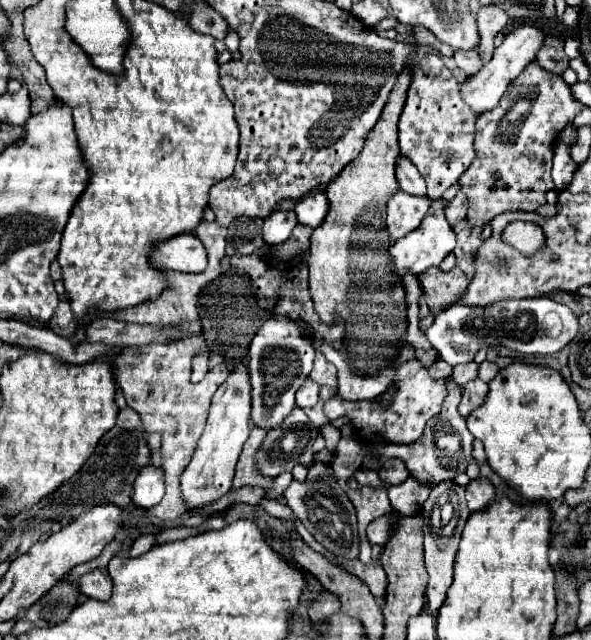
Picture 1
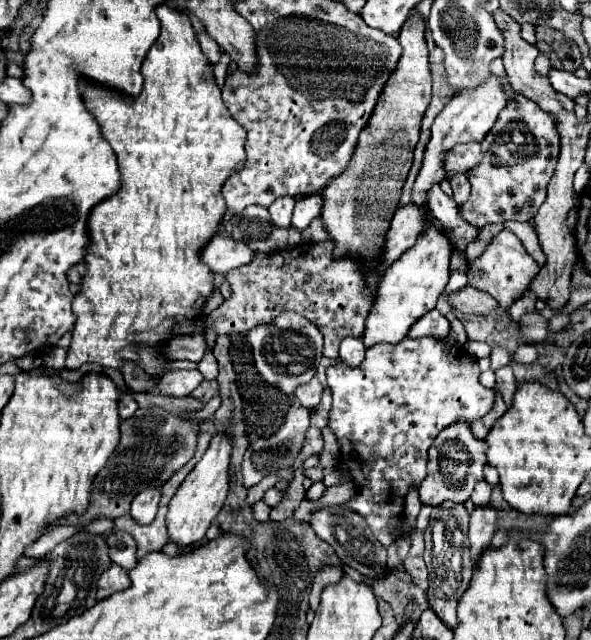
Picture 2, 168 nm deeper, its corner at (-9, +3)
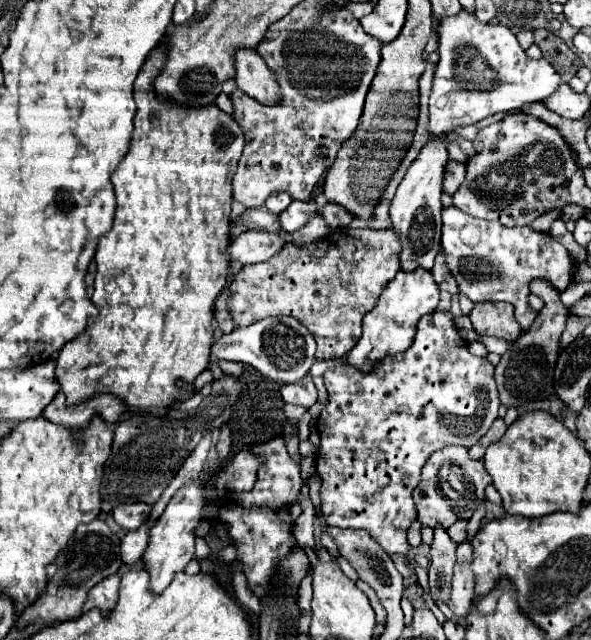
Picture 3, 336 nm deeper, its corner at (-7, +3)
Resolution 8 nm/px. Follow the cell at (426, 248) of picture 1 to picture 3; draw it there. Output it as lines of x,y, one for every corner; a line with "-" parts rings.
399,270
395,280
389,282
385,292
379,296
377,306
365,314
363,336
357,342
357,346
353,346
353,350
347,354
345,362
361,372
369,372
387,356
405,352
413,344
419,318
429,312
435,312
437,304
439,304
439,286
433,282
431,272
415,270
413,274
405,274
403,270

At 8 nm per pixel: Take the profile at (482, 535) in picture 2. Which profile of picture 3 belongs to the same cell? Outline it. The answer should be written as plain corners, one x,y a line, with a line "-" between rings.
465,540
457,548
457,562
451,580
451,598
447,600
447,606
453,610
453,614
459,620
465,620
471,610
471,598
473,598
473,574
469,574
471,560
473,560
471,542

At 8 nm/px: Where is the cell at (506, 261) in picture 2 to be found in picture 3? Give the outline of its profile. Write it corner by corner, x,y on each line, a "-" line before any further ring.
455,206
443,210
443,254
459,284
459,292
471,302
509,302
515,306
515,318
527,330
537,312
529,306
529,284
537,278
547,280
557,292
565,292
573,280
575,262
569,250
551,234
535,232
531,226
507,228
499,222
467,216

